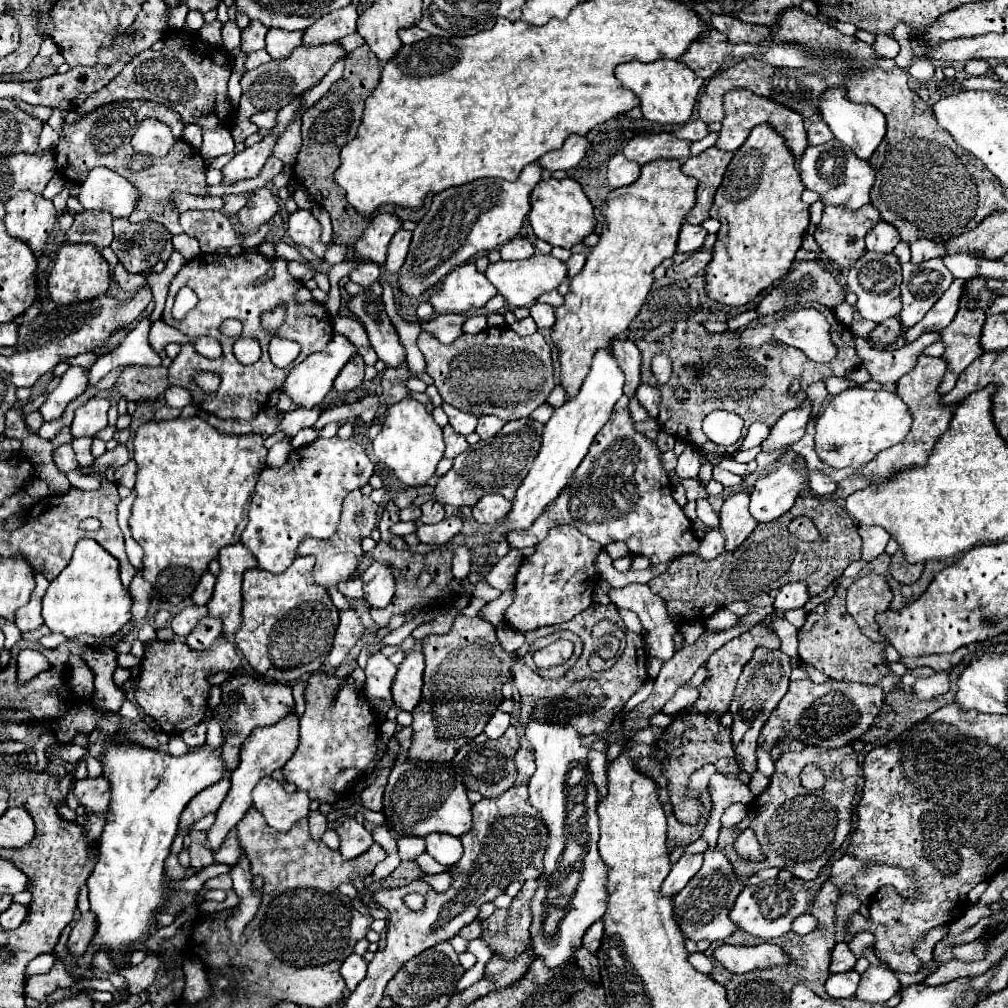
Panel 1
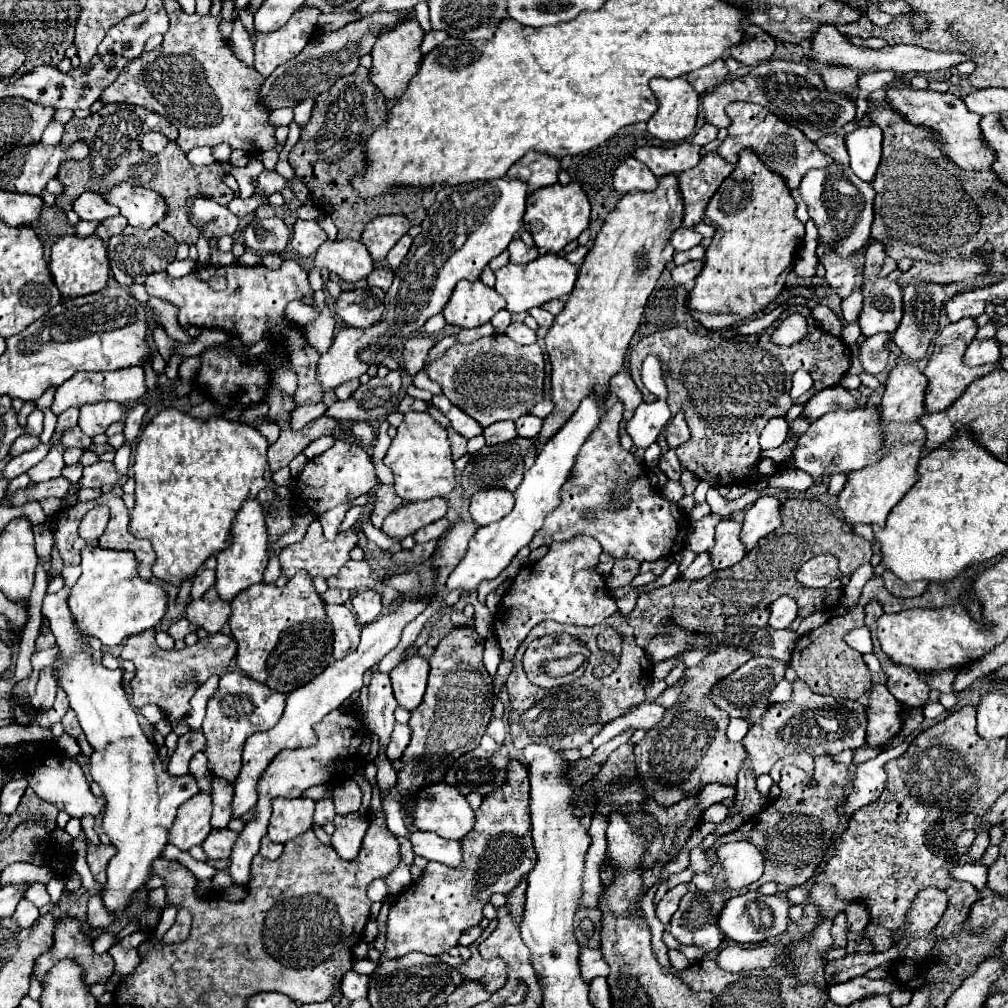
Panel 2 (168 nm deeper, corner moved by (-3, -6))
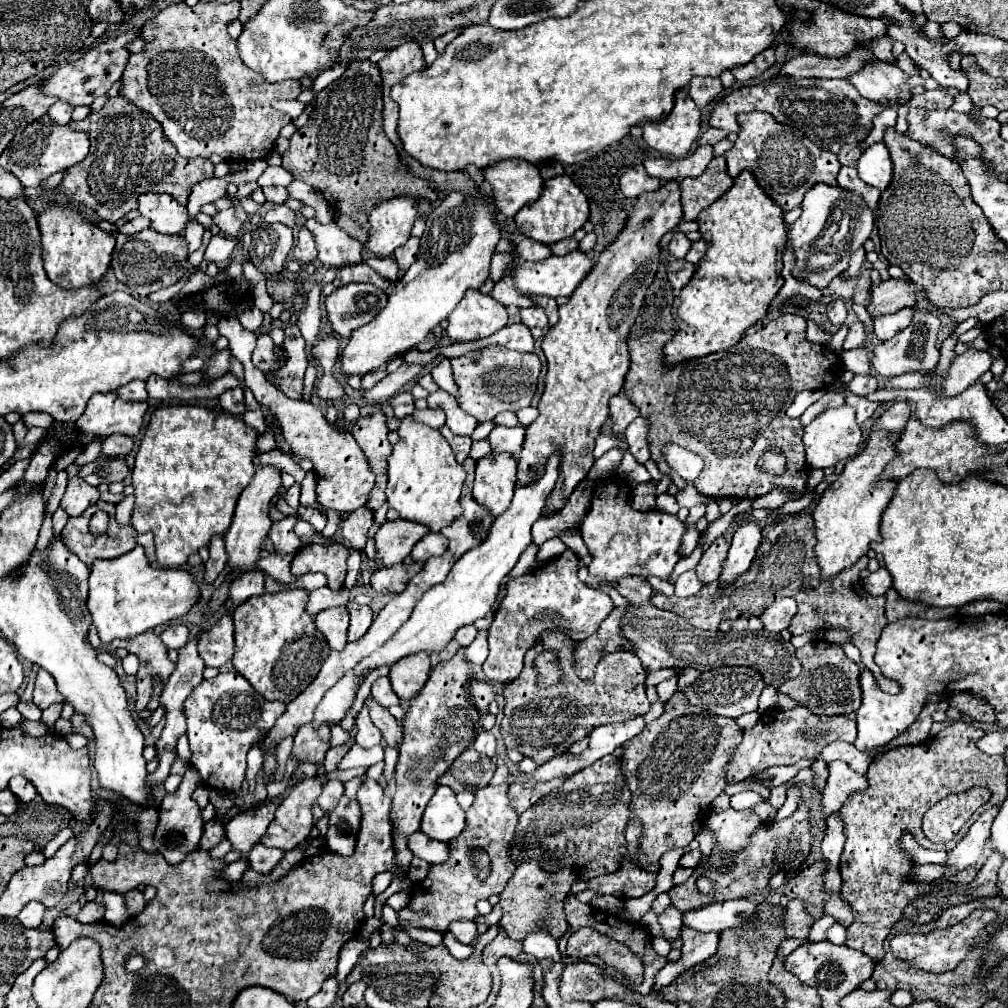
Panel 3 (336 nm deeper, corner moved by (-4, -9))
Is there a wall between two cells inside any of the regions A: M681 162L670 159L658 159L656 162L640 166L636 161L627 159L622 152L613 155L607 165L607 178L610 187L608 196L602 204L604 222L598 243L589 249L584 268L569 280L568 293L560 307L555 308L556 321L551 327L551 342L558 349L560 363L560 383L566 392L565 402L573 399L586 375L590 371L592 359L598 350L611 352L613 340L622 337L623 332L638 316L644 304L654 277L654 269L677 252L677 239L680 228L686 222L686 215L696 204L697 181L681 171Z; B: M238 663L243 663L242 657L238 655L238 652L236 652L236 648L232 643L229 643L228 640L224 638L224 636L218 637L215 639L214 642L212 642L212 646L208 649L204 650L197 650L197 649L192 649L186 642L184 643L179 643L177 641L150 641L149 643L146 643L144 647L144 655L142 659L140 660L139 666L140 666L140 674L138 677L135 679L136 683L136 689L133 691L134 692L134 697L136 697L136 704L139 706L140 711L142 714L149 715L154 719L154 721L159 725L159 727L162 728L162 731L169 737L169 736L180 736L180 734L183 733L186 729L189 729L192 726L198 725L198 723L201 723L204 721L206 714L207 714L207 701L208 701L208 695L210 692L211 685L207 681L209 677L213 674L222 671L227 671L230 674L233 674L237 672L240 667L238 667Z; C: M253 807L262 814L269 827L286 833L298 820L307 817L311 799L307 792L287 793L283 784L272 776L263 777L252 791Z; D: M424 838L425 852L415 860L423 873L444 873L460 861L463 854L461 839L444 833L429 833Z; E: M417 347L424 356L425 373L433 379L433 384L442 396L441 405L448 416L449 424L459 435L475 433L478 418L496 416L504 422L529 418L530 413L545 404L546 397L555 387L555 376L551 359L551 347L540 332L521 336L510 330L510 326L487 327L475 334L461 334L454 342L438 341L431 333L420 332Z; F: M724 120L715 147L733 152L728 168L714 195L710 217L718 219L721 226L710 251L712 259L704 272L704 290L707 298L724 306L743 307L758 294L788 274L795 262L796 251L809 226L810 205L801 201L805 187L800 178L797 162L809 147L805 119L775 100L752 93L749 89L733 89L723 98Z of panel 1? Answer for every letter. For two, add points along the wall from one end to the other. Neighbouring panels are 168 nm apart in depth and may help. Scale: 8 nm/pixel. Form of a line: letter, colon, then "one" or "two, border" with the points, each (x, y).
A: two, border (641, 166), (635, 181), (613, 189)
B: one
C: one
D: two, border (425, 851), (437, 862), (448, 867)
E: two, border (443, 402), (448, 402), (455, 408), (464, 410), (477, 418)
F: two, border (735, 152), (747, 135), (758, 124), (766, 123), (780, 135), (788, 150), (797, 161)

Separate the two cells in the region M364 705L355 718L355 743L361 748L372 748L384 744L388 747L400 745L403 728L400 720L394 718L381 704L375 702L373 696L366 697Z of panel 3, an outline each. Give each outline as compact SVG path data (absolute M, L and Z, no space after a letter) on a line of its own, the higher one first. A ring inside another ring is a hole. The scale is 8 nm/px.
M371 695L366 697L364 705L368 707L369 715L374 726L382 733L383 744L388 747L400 745L403 736L403 728L400 720L394 718L384 706L375 702L375 699Z
M363 707L355 720L356 734L353 738L358 746L364 749L383 743L382 733L374 726L368 707Z

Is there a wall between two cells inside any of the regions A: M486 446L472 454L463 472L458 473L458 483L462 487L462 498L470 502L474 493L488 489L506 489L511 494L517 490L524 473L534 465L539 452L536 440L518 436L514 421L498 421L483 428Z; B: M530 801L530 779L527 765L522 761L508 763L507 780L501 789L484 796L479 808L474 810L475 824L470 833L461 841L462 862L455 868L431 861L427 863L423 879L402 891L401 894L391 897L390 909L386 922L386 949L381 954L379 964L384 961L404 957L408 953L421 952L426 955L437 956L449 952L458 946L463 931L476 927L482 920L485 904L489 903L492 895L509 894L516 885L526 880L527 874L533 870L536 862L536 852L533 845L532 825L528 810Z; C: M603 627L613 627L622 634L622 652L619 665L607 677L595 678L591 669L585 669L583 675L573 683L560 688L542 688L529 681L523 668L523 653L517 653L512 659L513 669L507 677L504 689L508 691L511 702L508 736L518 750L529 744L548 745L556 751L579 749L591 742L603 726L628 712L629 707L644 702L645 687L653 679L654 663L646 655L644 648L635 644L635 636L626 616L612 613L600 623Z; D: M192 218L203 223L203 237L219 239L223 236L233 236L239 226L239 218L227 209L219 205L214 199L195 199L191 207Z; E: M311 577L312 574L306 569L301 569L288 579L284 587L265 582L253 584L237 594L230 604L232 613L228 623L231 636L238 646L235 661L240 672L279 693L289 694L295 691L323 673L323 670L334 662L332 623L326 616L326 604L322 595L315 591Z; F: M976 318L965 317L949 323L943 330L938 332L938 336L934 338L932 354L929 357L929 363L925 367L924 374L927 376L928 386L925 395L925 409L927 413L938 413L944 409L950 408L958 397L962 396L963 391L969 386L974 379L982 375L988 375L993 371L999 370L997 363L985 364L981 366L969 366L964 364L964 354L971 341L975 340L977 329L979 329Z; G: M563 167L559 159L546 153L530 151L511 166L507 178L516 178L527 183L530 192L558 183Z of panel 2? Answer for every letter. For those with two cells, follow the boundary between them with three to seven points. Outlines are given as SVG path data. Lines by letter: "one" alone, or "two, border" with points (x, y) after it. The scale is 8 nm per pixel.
A: two, border (518, 436), (504, 442), (486, 445)
B: one
C: one
D: one
E: one
F: one
G: one

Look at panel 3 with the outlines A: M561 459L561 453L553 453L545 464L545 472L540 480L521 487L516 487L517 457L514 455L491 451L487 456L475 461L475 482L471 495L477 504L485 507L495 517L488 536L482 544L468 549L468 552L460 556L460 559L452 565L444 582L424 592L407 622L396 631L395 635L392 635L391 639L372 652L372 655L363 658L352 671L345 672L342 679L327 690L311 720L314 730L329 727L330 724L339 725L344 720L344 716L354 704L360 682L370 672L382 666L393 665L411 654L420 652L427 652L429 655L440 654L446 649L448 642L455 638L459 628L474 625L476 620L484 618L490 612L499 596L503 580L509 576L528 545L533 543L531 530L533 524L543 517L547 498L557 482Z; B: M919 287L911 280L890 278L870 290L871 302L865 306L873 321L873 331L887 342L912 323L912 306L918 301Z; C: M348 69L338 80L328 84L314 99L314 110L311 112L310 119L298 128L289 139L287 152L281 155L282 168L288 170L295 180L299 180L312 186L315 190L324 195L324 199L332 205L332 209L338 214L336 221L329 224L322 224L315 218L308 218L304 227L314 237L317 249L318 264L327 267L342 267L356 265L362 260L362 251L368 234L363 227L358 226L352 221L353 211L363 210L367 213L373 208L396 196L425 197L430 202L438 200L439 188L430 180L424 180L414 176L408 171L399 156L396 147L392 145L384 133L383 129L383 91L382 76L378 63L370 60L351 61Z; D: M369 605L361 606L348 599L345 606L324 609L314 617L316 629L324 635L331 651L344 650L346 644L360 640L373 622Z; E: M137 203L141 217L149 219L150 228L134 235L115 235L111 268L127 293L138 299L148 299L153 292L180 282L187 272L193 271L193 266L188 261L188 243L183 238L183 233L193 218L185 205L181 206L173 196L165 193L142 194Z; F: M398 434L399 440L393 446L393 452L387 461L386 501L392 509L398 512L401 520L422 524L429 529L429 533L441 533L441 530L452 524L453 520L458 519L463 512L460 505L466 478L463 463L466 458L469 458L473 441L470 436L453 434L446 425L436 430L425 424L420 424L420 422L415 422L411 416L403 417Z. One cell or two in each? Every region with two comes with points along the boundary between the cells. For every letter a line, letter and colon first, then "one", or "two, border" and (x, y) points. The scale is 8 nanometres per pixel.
A: two, border (515, 486), (511, 502), (504, 511), (495, 517)
B: two, border (910, 307), (902, 307), (892, 313), (872, 318)
C: two, border (334, 221), (349, 234), (363, 244)
D: two, border (345, 606), (348, 614), (346, 633), (348, 642)
E: two, border (150, 228), (159, 233), (182, 235)
F: two, border (439, 430), (439, 433), (453, 451), (455, 459), (462, 465)

